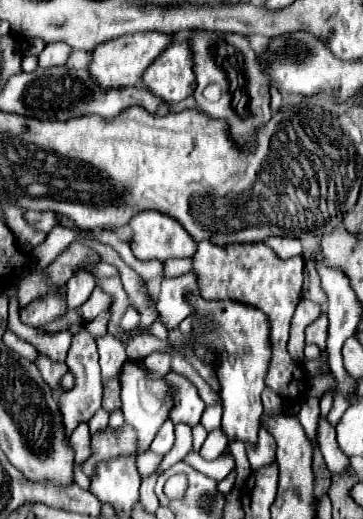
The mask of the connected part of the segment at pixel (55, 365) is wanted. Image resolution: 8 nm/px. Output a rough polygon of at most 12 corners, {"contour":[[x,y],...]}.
{"contour":[[39,352],[35,366],[41,378],[59,394],[65,362],[55,362]]}

